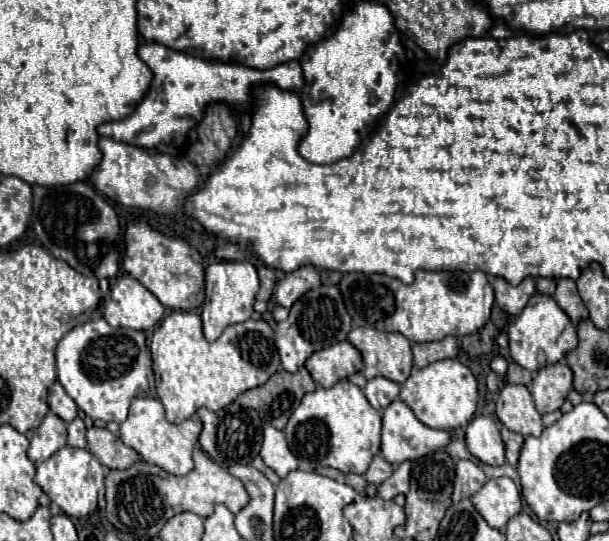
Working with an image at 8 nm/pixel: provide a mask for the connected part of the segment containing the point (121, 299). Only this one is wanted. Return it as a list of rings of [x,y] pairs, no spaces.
[[[123,275],[105,297],[103,317],[113,327],[129,327],[137,331],[153,329],[165,315],[159,299],[131,275]]]

